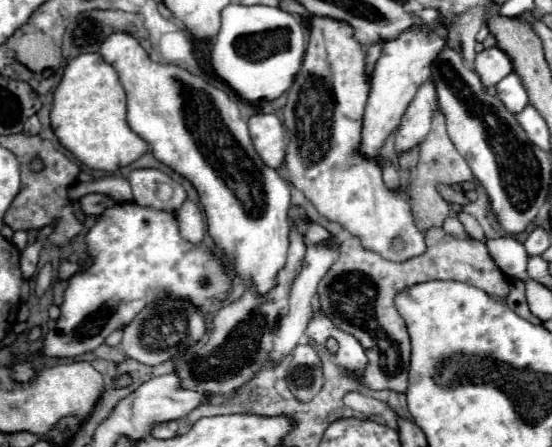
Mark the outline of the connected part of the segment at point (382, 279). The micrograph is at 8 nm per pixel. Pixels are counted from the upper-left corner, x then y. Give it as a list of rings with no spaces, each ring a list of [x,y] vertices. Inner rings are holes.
[[[431,229],[425,233],[427,251],[419,257],[413,257],[403,263],[393,263],[383,259],[377,253],[371,253],[361,247],[357,237],[347,237],[339,245],[339,257],[329,267],[325,277],[319,283],[321,311],[327,313],[333,323],[351,335],[355,335],[367,357],[369,365],[361,383],[369,389],[391,389],[405,393],[407,389],[407,371],[409,371],[409,333],[405,321],[393,305],[393,297],[415,283],[431,279],[453,279],[465,281],[467,285],[479,287],[485,291],[485,245],[475,239],[455,239],[443,229]]]

